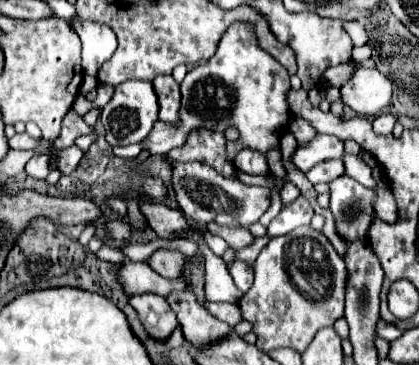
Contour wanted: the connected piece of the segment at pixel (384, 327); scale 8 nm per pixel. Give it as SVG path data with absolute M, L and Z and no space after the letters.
M380 320L380 322L378 322L376 332L378 332L378 336L380 336L380 338L384 338L384 340L388 340L388 342L396 340L398 336L402 336L402 332L400 332L400 330L398 330L394 324L384 322L384 320Z

